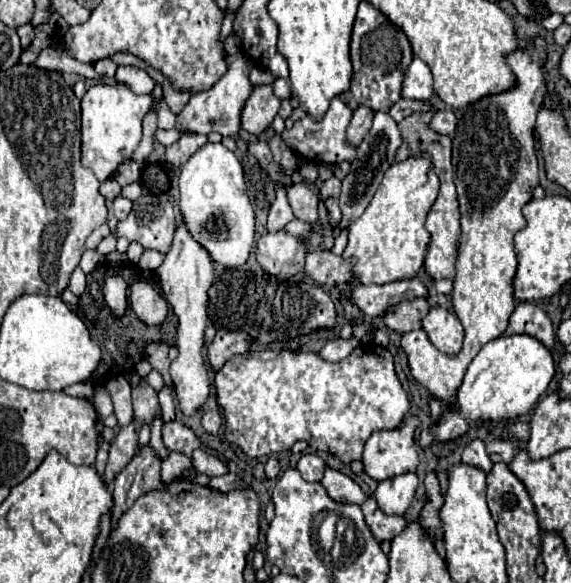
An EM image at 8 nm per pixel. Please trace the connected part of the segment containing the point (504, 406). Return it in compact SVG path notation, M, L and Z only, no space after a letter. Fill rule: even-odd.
M513 334L499 336L487 342L481 352L469 364L463 384L457 390L457 408L449 410L439 424L431 426L431 430L423 430L419 444L427 446L433 440L447 442L461 436L469 424L489 422L489 420L507 420L527 414L539 396L547 390L551 378L555 374L555 362L551 352L529 334Z

